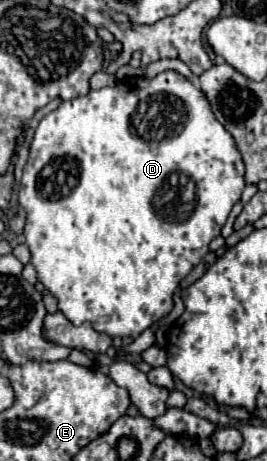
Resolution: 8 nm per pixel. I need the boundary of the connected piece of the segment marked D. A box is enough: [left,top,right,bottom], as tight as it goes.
[19,70,245,338]

